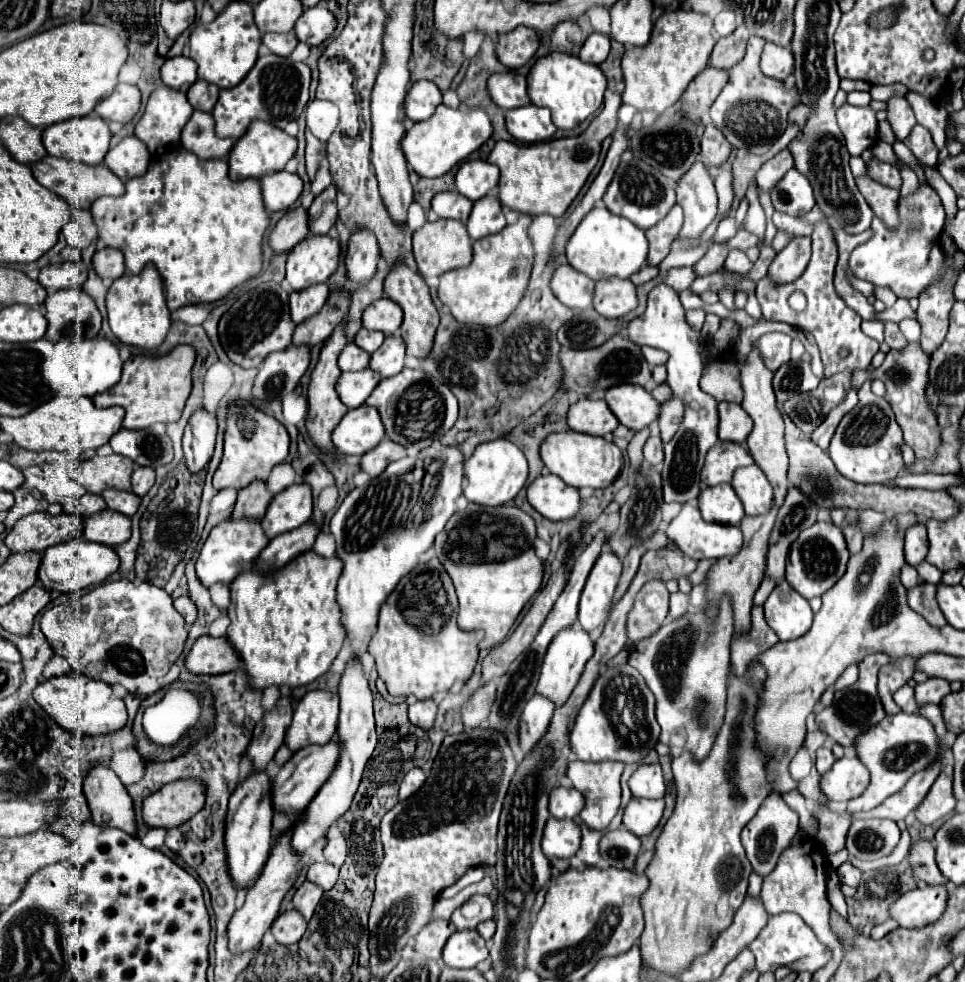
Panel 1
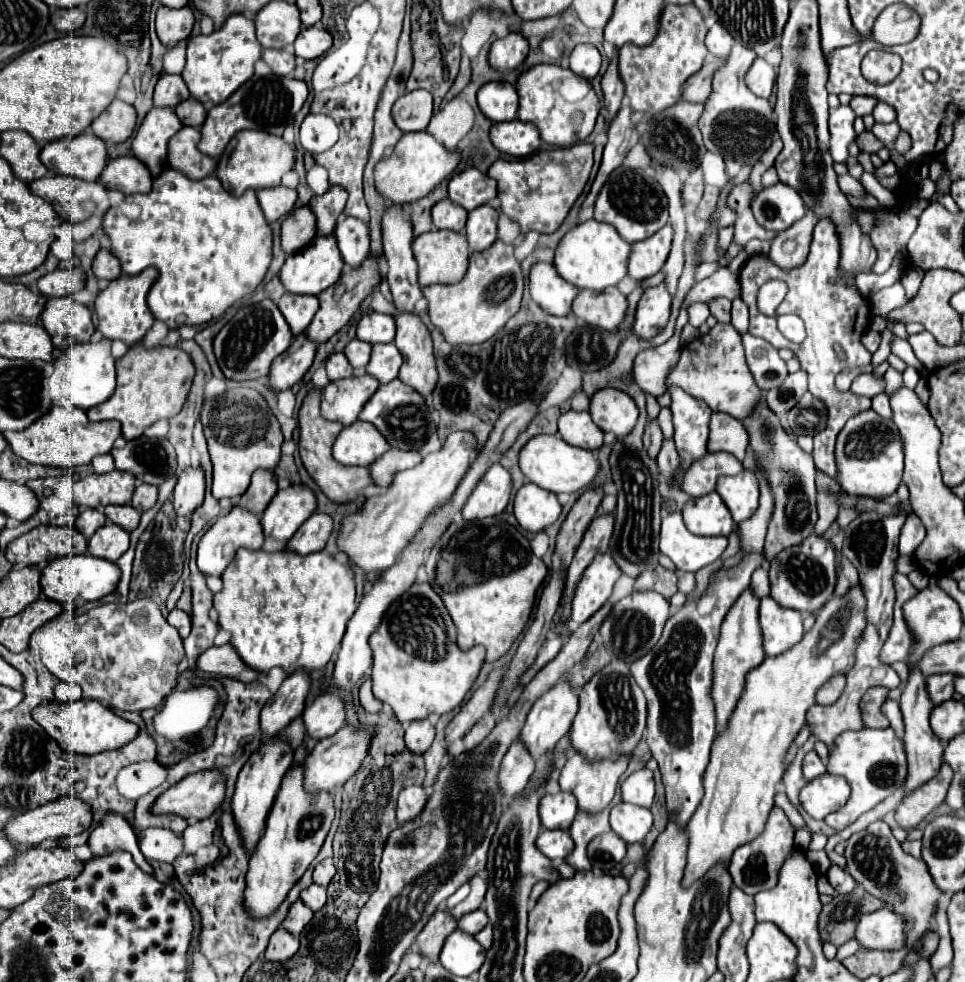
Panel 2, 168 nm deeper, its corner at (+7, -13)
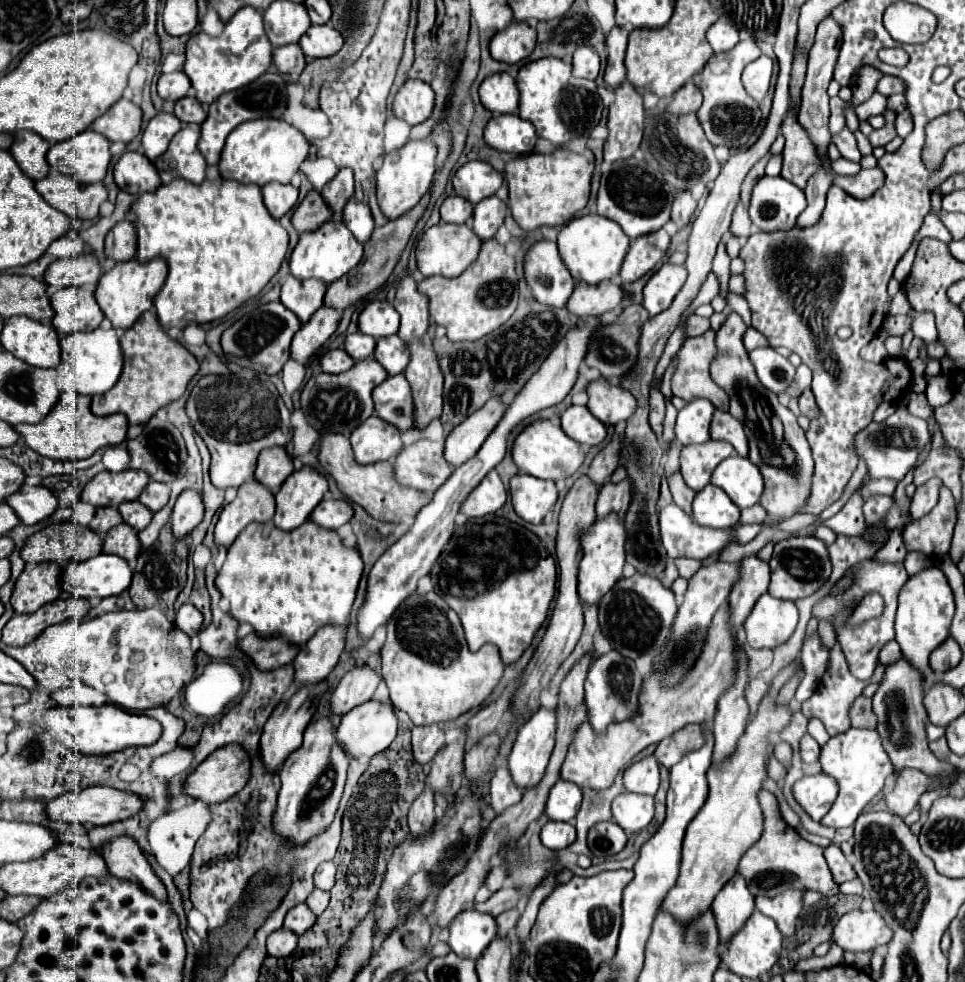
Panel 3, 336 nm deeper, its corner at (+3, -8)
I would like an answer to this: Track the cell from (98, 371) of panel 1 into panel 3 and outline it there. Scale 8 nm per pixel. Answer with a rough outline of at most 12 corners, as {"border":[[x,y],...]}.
{"border":[[116,330],[60,340],[58,402],[108,392],[122,372]]}

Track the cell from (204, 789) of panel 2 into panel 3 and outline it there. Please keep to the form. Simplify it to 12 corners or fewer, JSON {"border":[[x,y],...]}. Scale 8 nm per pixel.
{"border":[[218,748],[188,774],[184,792],[218,804],[244,788],[250,760]]}

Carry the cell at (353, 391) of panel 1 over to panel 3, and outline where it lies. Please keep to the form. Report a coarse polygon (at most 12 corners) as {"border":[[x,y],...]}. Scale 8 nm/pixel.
{"border":[[374,358],[316,374],[300,398],[318,432],[350,432],[388,374]]}

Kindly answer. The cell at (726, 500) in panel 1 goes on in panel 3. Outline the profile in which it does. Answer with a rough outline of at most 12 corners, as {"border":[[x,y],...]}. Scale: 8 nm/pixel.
{"border":[[708,484],[692,504],[694,522],[732,528],[740,510],[722,488]]}

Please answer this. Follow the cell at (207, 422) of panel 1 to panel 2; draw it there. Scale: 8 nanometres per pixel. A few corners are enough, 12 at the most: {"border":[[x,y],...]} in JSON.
{"border":[[184,469],[174,489],[176,515],[188,517],[204,501],[204,473]]}

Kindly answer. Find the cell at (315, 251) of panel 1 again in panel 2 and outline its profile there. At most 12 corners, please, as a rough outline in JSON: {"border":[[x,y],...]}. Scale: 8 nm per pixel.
{"border":[[334,233],[282,265],[288,293],[318,295],[340,279]]}

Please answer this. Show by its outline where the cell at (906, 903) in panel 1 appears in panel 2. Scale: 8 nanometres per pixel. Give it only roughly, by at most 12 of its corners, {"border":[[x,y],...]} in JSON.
{"border":[[890,907],[858,919],[864,949],[902,949],[904,921]]}

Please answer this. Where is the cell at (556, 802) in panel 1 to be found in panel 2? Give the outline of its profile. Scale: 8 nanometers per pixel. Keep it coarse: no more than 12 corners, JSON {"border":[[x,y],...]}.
{"border":[[546,793],[540,821],[546,829],[568,829],[578,805],[572,793]]}

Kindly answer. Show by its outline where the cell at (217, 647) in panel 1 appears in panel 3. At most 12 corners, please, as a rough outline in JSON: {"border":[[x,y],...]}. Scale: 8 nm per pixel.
{"border":[[238,640],[258,670],[274,670],[294,660],[298,648],[282,640]]}

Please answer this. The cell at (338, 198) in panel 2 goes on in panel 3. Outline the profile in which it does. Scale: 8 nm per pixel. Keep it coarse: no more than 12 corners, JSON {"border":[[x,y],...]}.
{"border":[[342,168],[324,188],[334,220],[354,196],[354,176]]}

